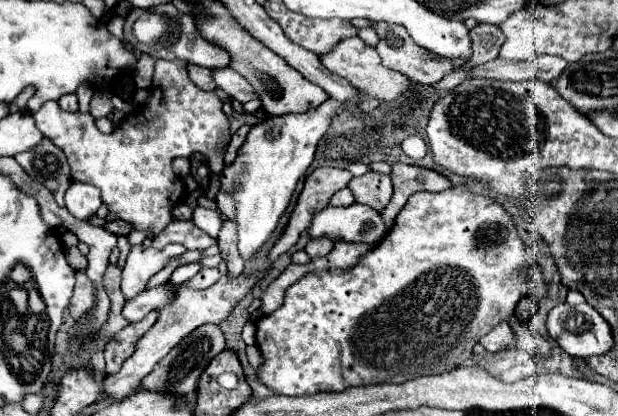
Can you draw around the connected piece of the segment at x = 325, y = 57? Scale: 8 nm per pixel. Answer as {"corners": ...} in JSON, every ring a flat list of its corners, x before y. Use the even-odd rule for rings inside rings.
{"corners":[[357,36,339,40,339,42,333,46,333,50,329,50,329,52,325,52,325,54,319,54,319,60,321,60,321,64,325,64,327,70,331,70,333,74,337,74,337,76,349,80,355,88,365,88,365,92,369,92,369,96,373,96,373,98,377,98,377,100,385,100,385,102,395,100,397,96,401,96,401,94,411,86,411,82,409,82,407,76,385,68,385,66,381,64,381,58,379,58,379,54,377,54,377,50,371,48,371,46,367,46,367,44,365,44,361,38,357,38]]}

